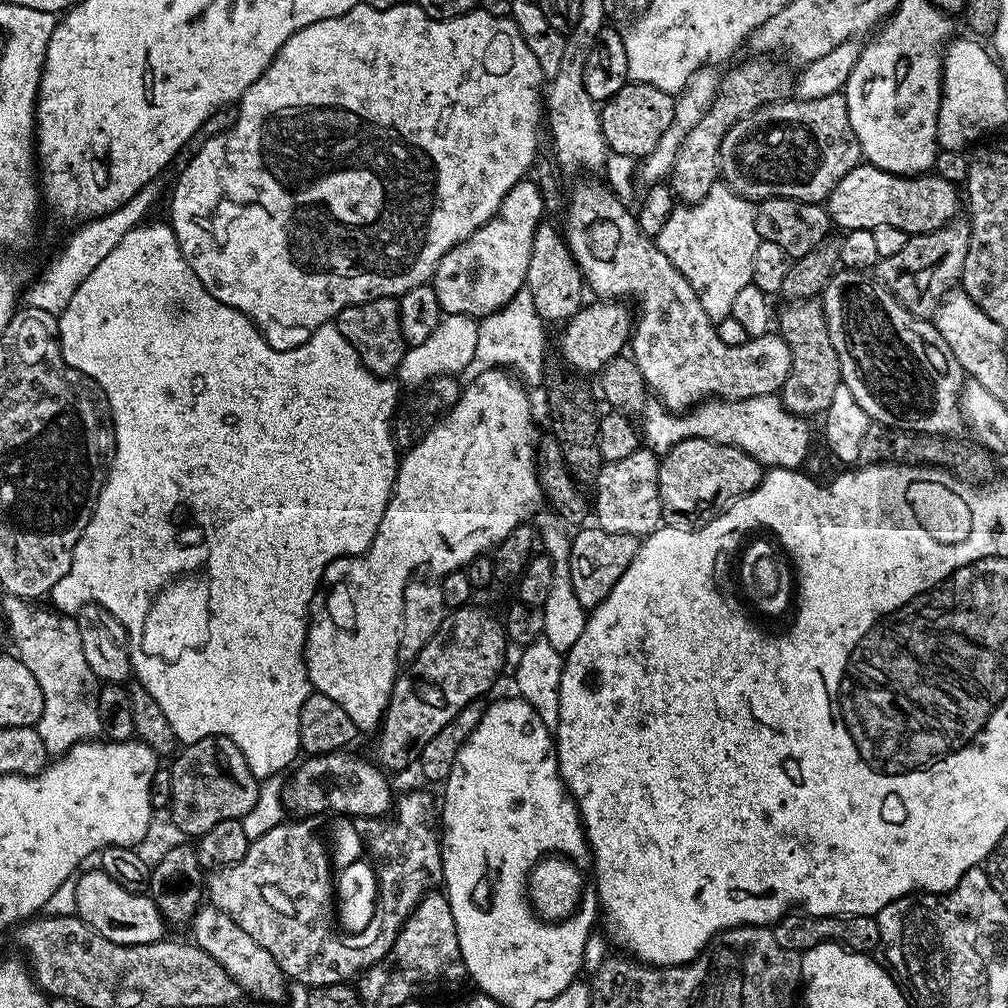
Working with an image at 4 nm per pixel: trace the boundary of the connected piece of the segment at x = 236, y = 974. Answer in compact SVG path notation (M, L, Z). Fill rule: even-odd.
M208 902L197 908L190 931L194 943L206 950L206 954L210 954L210 958L214 958L214 962L218 962L218 966L222 966L222 970L226 970L226 974L230 974L230 978L234 978L234 982L245 993L250 992L260 1000L283 998L284 984L286 985L283 970L278 962L274 962L270 950L266 950L266 946L258 946L258 942L254 942L254 938L250 938L250 934L246 934L238 922L234 922L234 918L222 914L222 910Z

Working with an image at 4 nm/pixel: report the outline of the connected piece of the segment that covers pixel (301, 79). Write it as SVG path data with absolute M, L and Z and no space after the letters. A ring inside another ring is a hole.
M362 2L358 6L346 10L346 14L338 14L334 18L314 22L310 26L298 30L290 38L286 38L282 50L278 50L278 54L272 59L268 69L240 96L238 107L235 109L235 111L237 110L236 116L234 112L234 119L230 126L226 127L219 136L210 138L198 153L192 154L188 160L190 161L189 164L181 170L180 177L177 178L176 185L172 188L172 201L168 204L168 216L172 219L170 230L176 236L178 246L182 250L190 270L194 270L194 274L198 274L198 282L202 282L202 286L206 286L206 290L210 294L214 294L214 298L218 298L218 302L231 308L237 308L240 313L257 326L277 324L280 328L311 330L321 328L324 324L333 323L336 315L355 304L370 302L387 296L399 298L406 290L414 290L414 286L429 283L443 256L454 246L468 240L470 234L474 234L474 230L481 228L490 217L496 215L496 211L502 206L506 194L510 194L512 187L531 173L528 171L531 170L532 163L536 160L536 147L540 144L540 128L542 132L542 89L545 84L542 66L538 66L530 46L526 46L526 42L522 42L522 34L518 34L516 23L507 16L495 16L483 10L473 10L458 18L435 20L427 16L420 9L419 3L416 2L409 2L406 6L393 6L390 10L374 10L374 6Z

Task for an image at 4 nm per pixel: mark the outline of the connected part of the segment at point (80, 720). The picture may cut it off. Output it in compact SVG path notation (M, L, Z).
M10 595L3 599L15 655L20 657L26 670L34 674L34 682L38 682L42 692L42 717L34 727L48 754L58 758L82 741L99 739L103 732L95 701L90 698L87 701L84 696L94 685L94 677L82 649L81 632L75 619L47 607L44 609L40 602Z

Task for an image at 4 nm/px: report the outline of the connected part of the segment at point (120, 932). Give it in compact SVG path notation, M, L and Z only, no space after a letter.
M104 871L83 872L75 877L77 886L75 915L85 920L98 934L102 934L102 938L110 938L110 942L119 944L149 944L165 939L166 921L151 895L139 896L141 894L139 891L120 885Z

